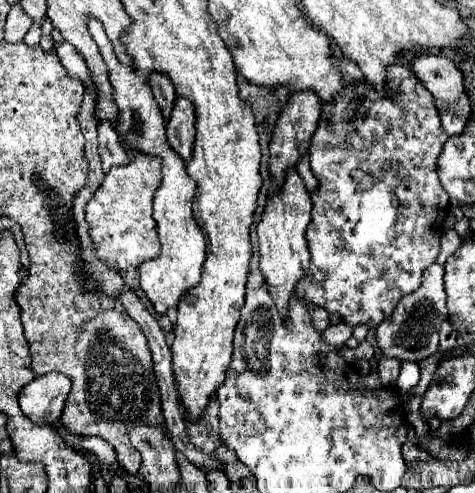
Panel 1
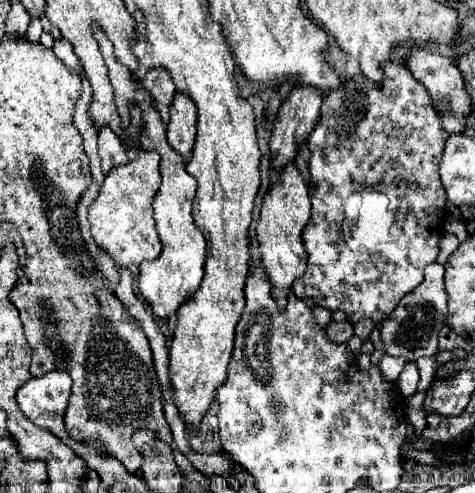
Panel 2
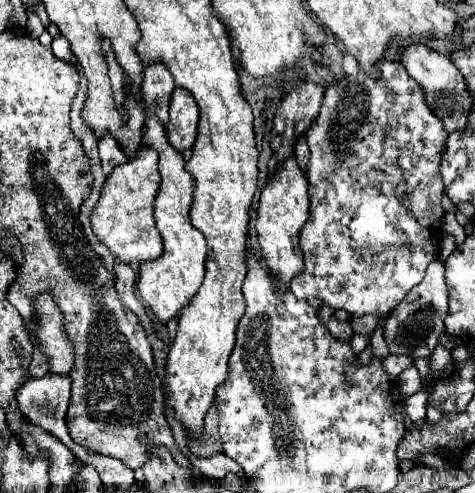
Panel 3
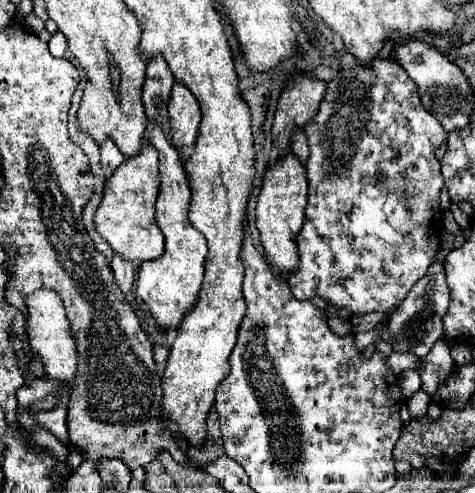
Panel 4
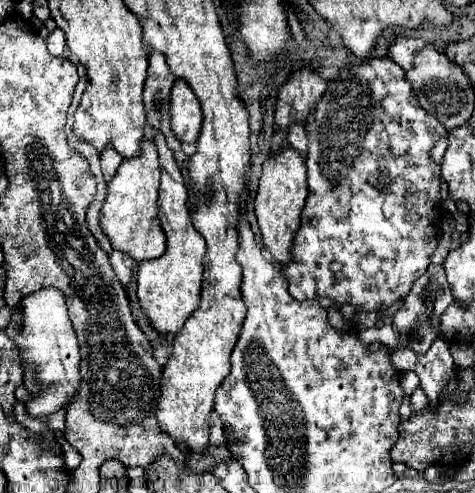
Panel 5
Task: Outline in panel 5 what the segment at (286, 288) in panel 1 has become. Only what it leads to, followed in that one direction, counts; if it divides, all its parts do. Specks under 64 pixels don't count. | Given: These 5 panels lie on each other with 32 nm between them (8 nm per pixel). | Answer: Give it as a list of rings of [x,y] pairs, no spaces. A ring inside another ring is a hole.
[[[286,148],[274,158],[268,158],[264,162],[264,170],[260,176],[260,186],[254,202],[256,204],[254,212],[258,218],[258,228],[262,232],[262,244],[270,252],[272,260],[280,266],[292,260],[292,236],[296,236],[296,228],[300,228],[300,212],[304,210],[306,192],[308,192],[306,164],[298,152]]]

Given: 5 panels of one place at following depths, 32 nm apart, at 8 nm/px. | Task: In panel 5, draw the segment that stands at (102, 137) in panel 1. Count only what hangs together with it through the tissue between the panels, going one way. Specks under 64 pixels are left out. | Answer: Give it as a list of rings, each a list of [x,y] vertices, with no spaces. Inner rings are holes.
[[[108,144],[104,150],[102,150],[102,172],[104,172],[104,178],[106,182],[110,182],[116,174],[116,168],[122,164],[122,156]]]

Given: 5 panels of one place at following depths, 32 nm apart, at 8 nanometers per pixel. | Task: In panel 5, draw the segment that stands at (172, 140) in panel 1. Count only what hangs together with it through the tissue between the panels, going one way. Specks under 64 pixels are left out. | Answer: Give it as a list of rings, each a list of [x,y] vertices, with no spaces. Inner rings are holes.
[[[176,80],[170,98],[170,122],[178,142],[192,144],[198,140],[202,126],[202,110],[194,92],[184,80]]]

